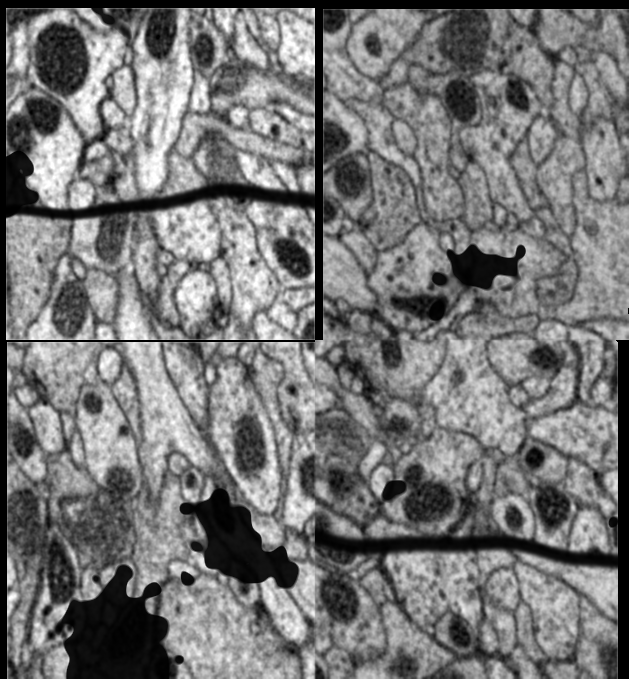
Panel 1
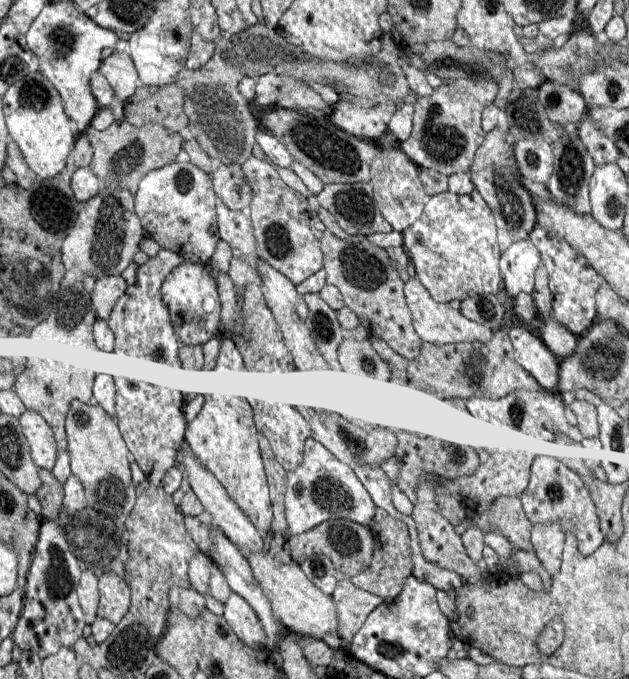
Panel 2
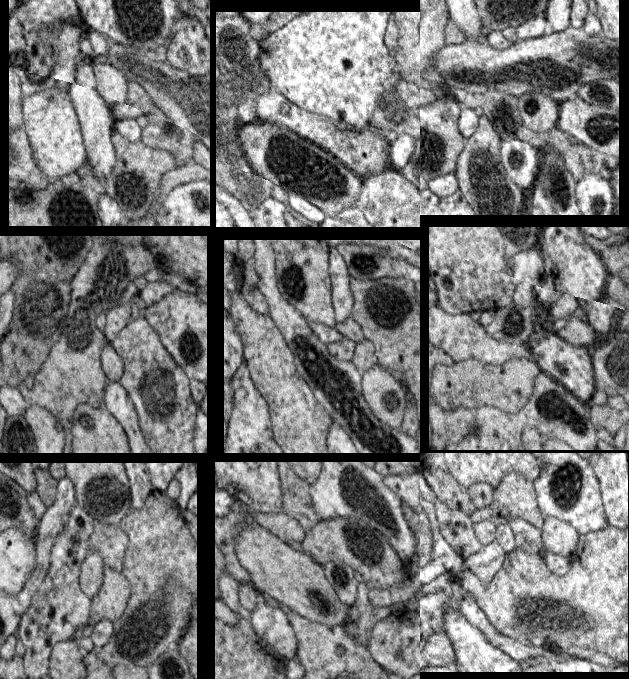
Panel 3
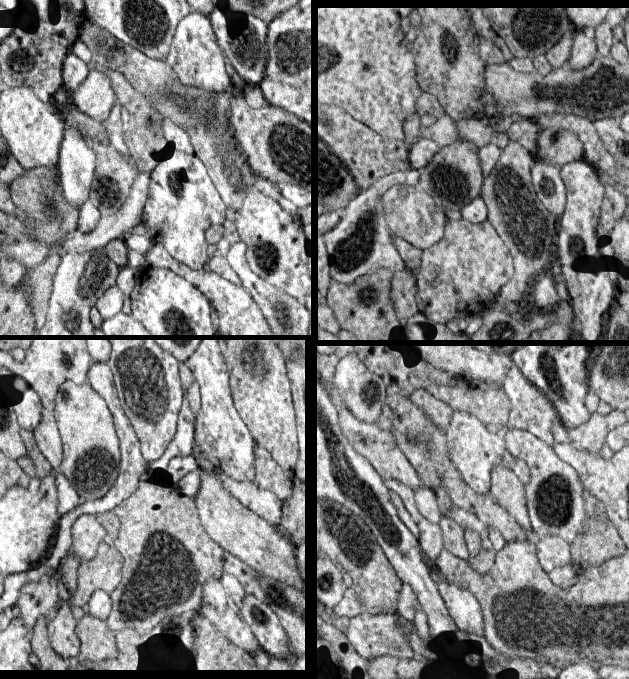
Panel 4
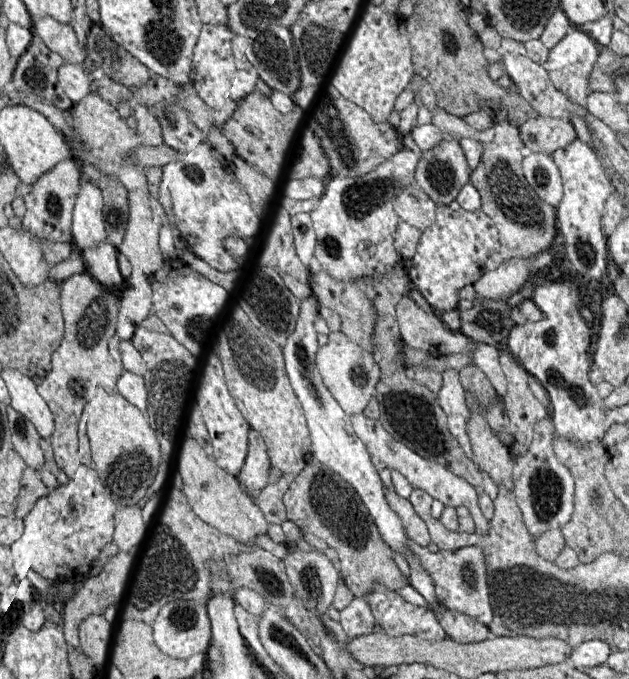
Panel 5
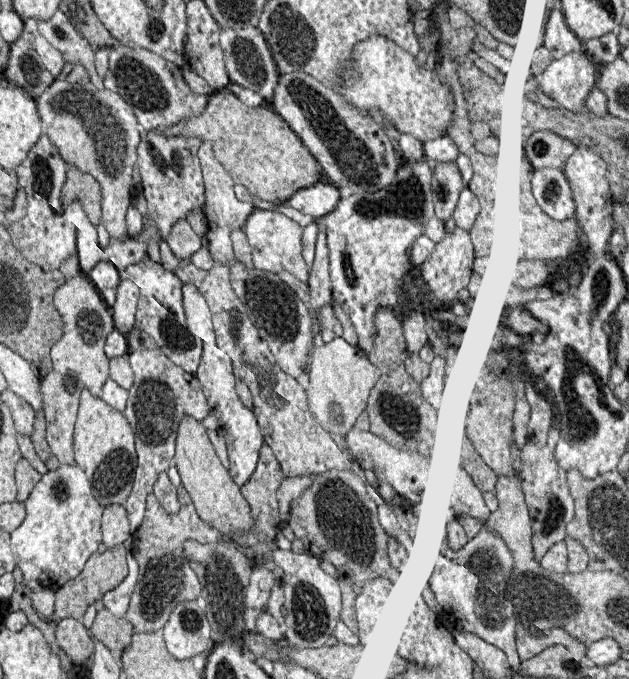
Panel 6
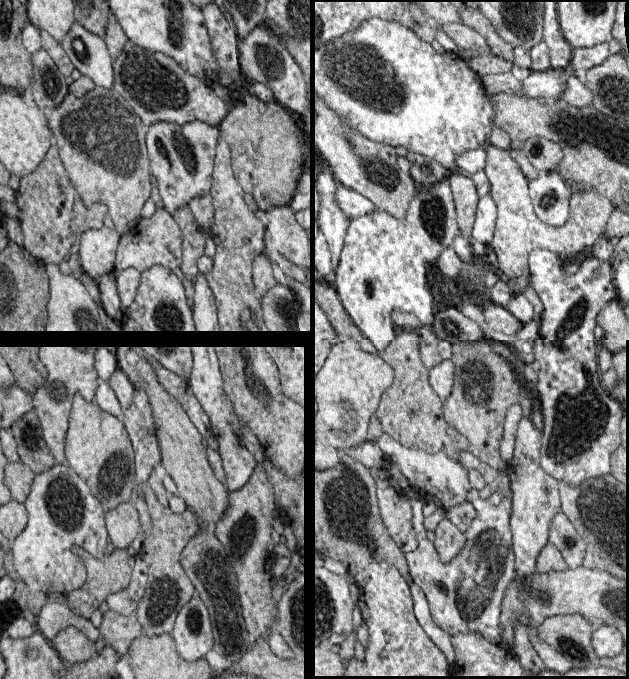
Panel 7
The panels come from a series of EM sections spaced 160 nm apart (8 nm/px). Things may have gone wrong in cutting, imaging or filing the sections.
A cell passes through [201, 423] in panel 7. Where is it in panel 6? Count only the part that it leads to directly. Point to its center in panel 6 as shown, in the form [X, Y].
[163, 395]

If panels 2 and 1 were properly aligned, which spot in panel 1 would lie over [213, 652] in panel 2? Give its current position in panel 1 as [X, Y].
[223, 631]

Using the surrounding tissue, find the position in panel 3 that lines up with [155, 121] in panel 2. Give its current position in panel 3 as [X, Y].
[172, 134]

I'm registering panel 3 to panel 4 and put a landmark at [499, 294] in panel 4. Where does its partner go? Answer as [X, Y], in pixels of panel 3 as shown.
[516, 287]

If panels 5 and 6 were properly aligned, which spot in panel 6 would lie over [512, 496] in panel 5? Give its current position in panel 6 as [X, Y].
[520, 503]

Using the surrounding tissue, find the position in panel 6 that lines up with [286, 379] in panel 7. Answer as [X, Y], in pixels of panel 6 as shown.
[281, 357]

